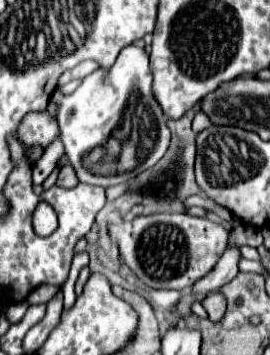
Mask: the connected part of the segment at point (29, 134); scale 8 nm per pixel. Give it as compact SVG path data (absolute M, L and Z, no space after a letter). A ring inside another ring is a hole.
M35 111L23 117L19 123L17 139L23 147L41 147L47 149L59 137L59 129L55 129L55 117L45 111Z

